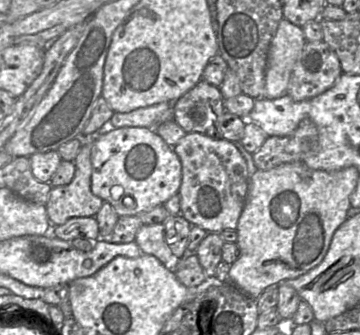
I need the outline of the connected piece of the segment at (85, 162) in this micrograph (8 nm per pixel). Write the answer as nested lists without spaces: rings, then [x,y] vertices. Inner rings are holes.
[[[92,138],[82,140],[82,147],[74,160],[75,174],[72,181],[52,187],[46,211],[53,226],[62,225],[75,217],[95,217],[104,201],[91,191]]]

